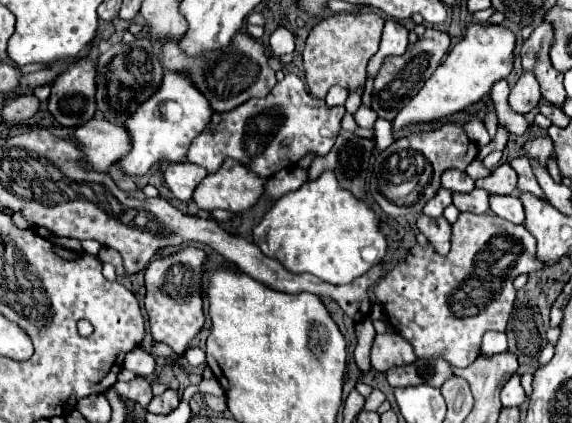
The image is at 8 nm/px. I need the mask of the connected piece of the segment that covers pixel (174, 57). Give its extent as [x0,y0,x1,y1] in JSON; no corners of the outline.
[161,33,277,113]

